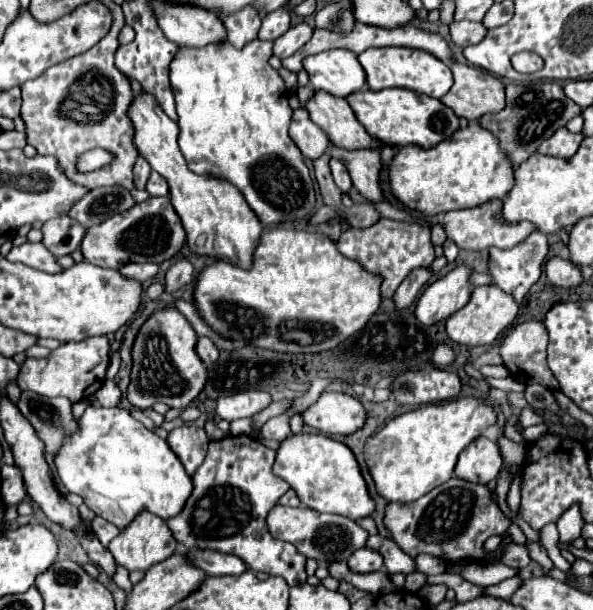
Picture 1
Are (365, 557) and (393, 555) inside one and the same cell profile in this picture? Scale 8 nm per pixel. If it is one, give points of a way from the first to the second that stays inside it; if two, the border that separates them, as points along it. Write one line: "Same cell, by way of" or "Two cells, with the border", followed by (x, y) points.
Two cells, with the border (366, 547), (374, 548), (374, 550), (380, 551), (380, 554), (382, 554), (382, 556), (384, 557), (384, 570)

